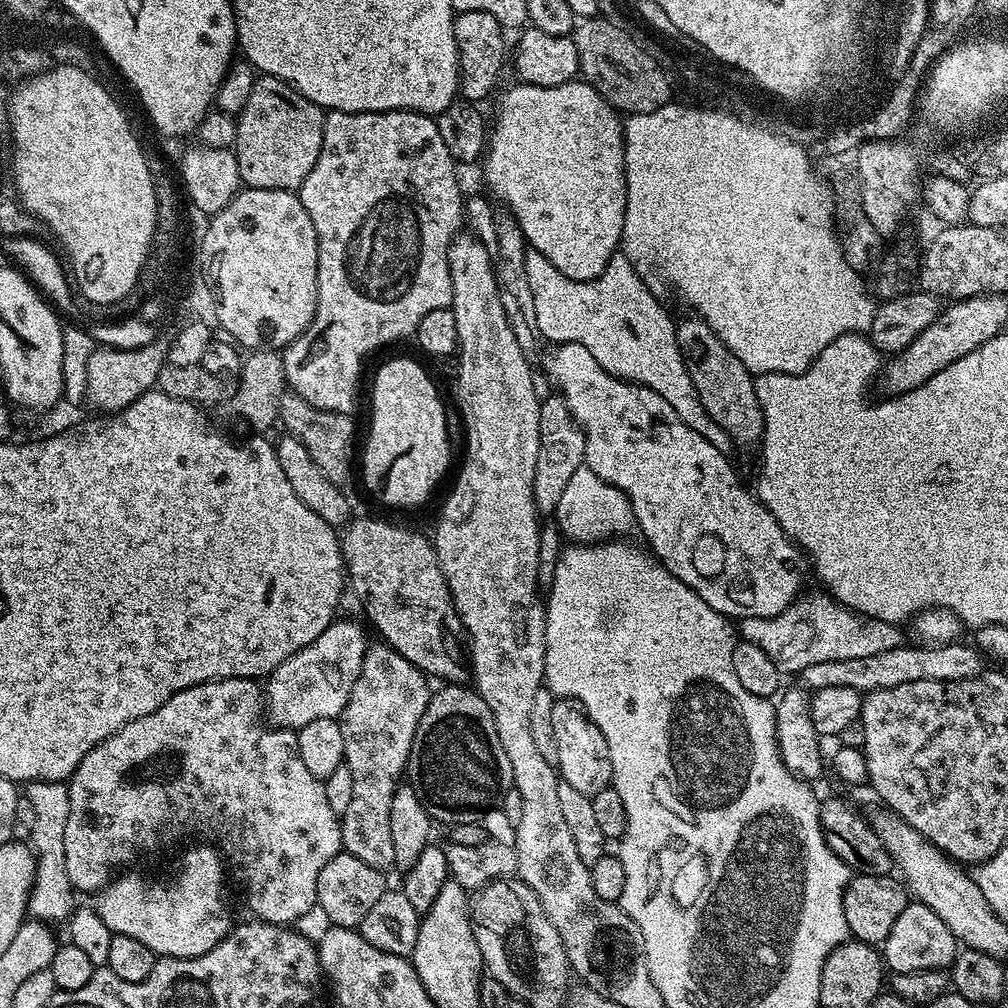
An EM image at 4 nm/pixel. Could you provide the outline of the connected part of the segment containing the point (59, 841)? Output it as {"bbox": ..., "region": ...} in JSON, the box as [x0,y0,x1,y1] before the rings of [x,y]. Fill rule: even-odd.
{"bbox":[26,780,74,922],"region":[[[33,780],[27,788],[26,798],[30,806],[34,806],[36,823],[30,837],[30,847],[36,858],[36,877],[29,894],[27,915],[41,922],[64,922],[71,916],[74,907],[74,889],[70,878],[66,878],[66,818],[70,815],[68,785],[59,780]]]}

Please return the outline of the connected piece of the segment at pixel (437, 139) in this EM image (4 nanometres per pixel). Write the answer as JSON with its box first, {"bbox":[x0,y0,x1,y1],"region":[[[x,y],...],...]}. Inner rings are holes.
{"bbox":[282,111,466,413],"region":[[[329,111],[325,115],[322,150],[318,154],[318,162],[314,162],[314,170],[306,174],[306,182],[298,189],[302,206],[306,206],[310,222],[314,222],[318,238],[318,298],[310,326],[282,352],[288,387],[302,398],[306,398],[306,402],[322,410],[355,413],[356,387],[360,384],[360,363],[363,362],[364,355],[382,347],[383,344],[390,343],[391,340],[400,340],[403,336],[411,337],[416,331],[418,322],[422,322],[422,318],[426,318],[430,310],[442,310],[451,305],[452,283],[448,251],[452,241],[461,231],[462,221],[466,216],[466,200],[463,195],[460,197],[460,180],[456,177],[456,171],[458,165],[453,160],[450,150],[446,150],[446,142],[442,142],[442,134],[438,134],[435,119],[424,115],[423,112]]]}

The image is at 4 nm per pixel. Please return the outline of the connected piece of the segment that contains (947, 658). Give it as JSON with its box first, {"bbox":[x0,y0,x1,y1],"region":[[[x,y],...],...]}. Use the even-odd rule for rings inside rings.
{"bbox":[798,643,986,694],"region":[[[971,643],[940,644],[937,646],[903,646],[884,653],[873,654],[870,657],[849,658],[846,661],[819,662],[799,672],[798,680],[805,689],[818,692],[826,687],[846,686],[855,692],[867,694],[874,690],[886,690],[890,686],[902,686],[902,682],[922,682],[923,680],[969,680],[985,671],[986,660],[979,648]]]}

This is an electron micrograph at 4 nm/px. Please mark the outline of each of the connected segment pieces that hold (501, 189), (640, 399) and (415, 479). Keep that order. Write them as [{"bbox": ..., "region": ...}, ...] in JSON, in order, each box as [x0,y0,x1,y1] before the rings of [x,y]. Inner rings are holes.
[{"bbox":[482,79,626,280],"region":[[[574,79],[569,84],[562,86],[534,86],[523,82],[516,85],[500,100],[500,109],[496,112],[496,125],[490,128],[490,135],[486,145],[486,151],[482,157],[484,164],[484,180],[508,203],[512,211],[511,219],[521,228],[521,234],[527,240],[527,247],[534,252],[541,252],[544,257],[566,278],[575,280],[593,280],[598,278],[606,270],[612,256],[617,255],[622,238],[622,226],[626,214],[626,178],[624,177],[624,126],[621,113],[617,112],[611,104],[602,98],[602,94],[595,92],[589,84]]]},{"bbox":[544,344,806,622],"region":[[[557,344],[549,349],[544,356],[544,372],[552,379],[552,384],[556,387],[553,389],[564,397],[566,406],[572,411],[572,417],[580,423],[580,429],[584,432],[584,464],[590,470],[594,470],[598,478],[602,478],[607,484],[622,490],[622,494],[628,496],[628,501],[632,503],[634,510],[639,535],[642,534],[648,539],[647,547],[651,555],[659,560],[661,566],[670,574],[674,574],[674,578],[690,586],[690,590],[694,590],[694,594],[698,594],[698,598],[702,598],[706,606],[710,606],[718,614],[727,616],[736,622],[744,619],[770,619],[771,616],[782,614],[795,603],[802,592],[800,583],[804,580],[804,568],[806,572],[806,557],[782,530],[782,526],[778,526],[774,514],[770,514],[770,510],[766,510],[766,506],[761,504],[749,489],[747,492],[740,485],[740,480],[736,477],[731,462],[728,461],[729,457],[719,452],[710,442],[706,442],[706,438],[702,438],[698,430],[690,430],[690,426],[686,426],[686,422],[678,418],[674,406],[670,406],[666,398],[662,398],[662,394],[650,390],[645,384],[632,384],[629,380],[620,380],[617,376],[610,375],[598,362],[598,358],[594,358],[594,354],[590,354],[581,344]]]},{"bbox":[363,360,448,508],"region":[[[388,360],[376,372],[376,381],[372,384],[372,425],[368,428],[368,445],[363,445],[364,484],[384,504],[392,508],[416,508],[428,500],[428,495],[436,488],[436,483],[444,476],[448,468],[448,420],[444,417],[444,404],[440,401],[440,392],[434,381],[428,377],[428,372],[416,360]]]}]

